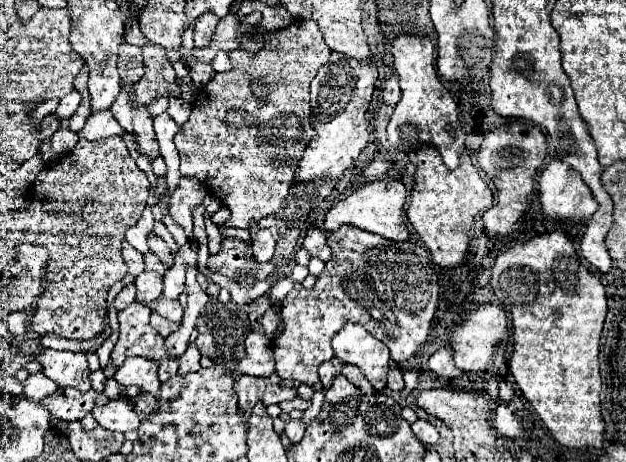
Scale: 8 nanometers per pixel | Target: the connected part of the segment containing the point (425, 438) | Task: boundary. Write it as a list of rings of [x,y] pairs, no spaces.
[[[416,420],[412,424],[412,432],[424,446],[432,446],[432,444],[438,442],[438,430],[428,420]]]

